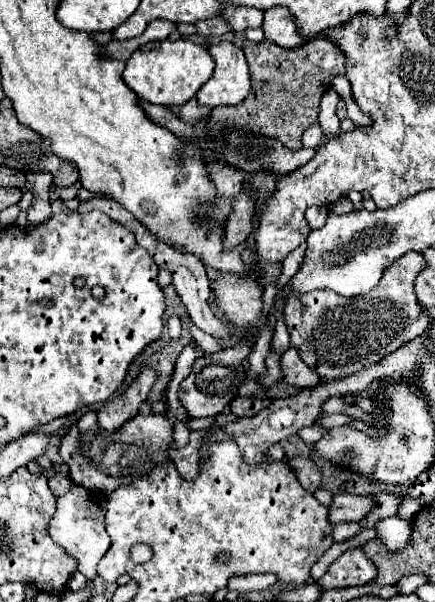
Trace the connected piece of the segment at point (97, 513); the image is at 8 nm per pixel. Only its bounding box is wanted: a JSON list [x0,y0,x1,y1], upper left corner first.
[49,483,111,581]

